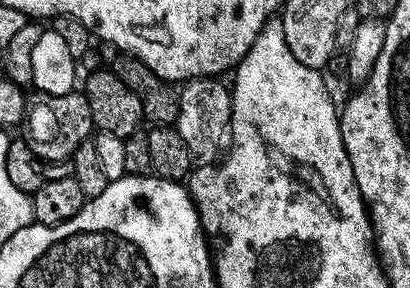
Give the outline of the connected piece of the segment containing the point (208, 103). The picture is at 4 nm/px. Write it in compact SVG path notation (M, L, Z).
M197 76L195 80L183 81L178 88L178 118L174 127L182 142L186 142L193 161L200 166L213 163L221 155L232 130L232 94L229 85L222 81L220 78Z

